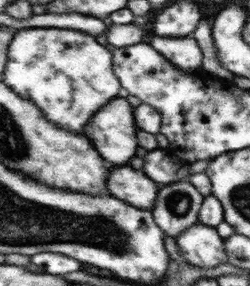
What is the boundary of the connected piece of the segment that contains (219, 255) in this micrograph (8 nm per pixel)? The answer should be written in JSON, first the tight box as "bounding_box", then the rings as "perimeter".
{"bounding_box":[176,222,229,269],"perimeter":[[[199,222],[182,232],[176,244],[187,263],[194,267],[216,269],[229,262],[225,238],[220,236],[216,227],[205,223]]]}

